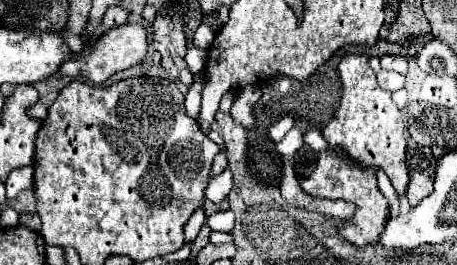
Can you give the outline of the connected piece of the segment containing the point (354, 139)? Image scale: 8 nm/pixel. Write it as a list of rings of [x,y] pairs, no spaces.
[[[345,54],[339,62],[339,78],[341,78],[341,100],[339,100],[339,108],[335,112],[335,116],[331,118],[331,122],[323,128],[323,138],[329,142],[329,148],[317,154],[317,164],[315,170],[307,176],[301,178],[299,182],[303,184],[303,190],[311,196],[319,196],[319,198],[329,198],[329,200],[347,200],[353,202],[355,214],[351,218],[341,220],[339,224],[339,236],[343,236],[343,240],[351,242],[353,246],[367,246],[379,240],[387,218],[389,218],[389,202],[383,196],[383,192],[377,188],[377,170],[383,170],[397,196],[403,196],[409,184],[409,170],[405,164],[405,144],[407,144],[407,132],[405,132],[405,122],[401,116],[401,110],[397,108],[397,104],[391,100],[391,92],[379,88],[375,72],[369,68],[369,56],[363,54]]]

